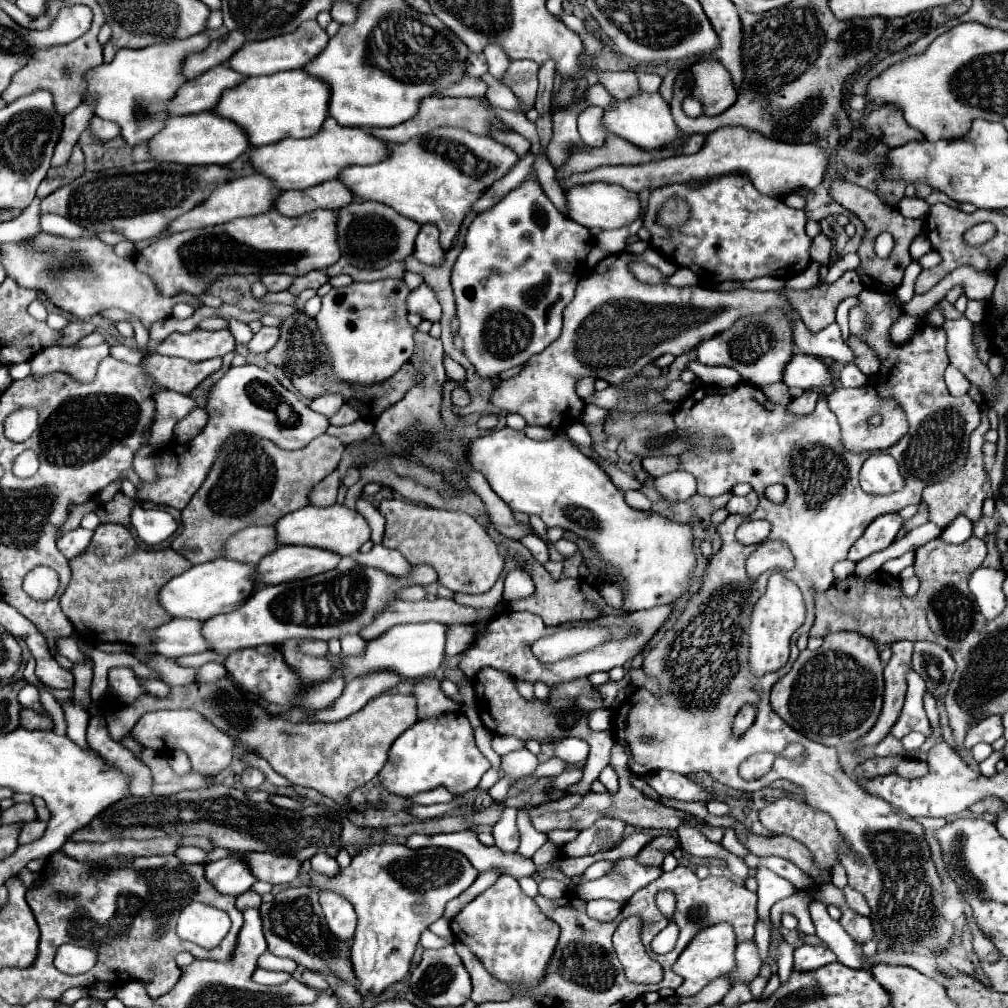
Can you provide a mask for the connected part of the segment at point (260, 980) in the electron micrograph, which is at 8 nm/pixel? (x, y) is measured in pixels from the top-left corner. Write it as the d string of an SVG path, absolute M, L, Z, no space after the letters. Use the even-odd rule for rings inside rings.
M257 968L253 974L253 980L257 984L265 984L265 986L281 984L281 982L287 982L289 978L291 978L291 974L287 974L287 972L271 972L271 970L261 970L261 968Z

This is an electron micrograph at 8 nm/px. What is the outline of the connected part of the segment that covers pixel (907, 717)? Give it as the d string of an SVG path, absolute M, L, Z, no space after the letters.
M911 670L907 674L907 684L909 684L907 700L905 700L905 706L901 710L899 720L891 728L891 734L895 738L903 738L905 734L917 730L917 732L923 732L923 734L929 736L929 720L927 720L927 714L925 714L925 708L923 708L925 682L917 672Z

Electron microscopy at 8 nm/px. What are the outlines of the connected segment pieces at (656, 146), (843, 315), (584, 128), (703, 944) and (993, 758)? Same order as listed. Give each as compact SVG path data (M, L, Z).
M637 92L625 100L615 100L613 106L607 106L603 112L603 128L623 140L627 140L629 144L637 146L643 152L661 152L671 148L673 144L677 144L679 154L695 154L701 150L703 142L705 142L705 134L691 134L685 136L681 134L679 126L675 124L673 116L671 116L671 108L669 104L661 98L659 92Z
M847 298L847 300L843 300L843 302L839 304L839 308L837 308L837 324L839 324L839 326L845 326L845 324L847 324L849 310L851 310L855 304L857 304L857 298Z
M587 106L579 114L577 128L583 144L587 146L601 146L601 142L605 142L607 138L605 130L601 130L601 108L595 108L595 106Z
M713 924L701 928L695 938L689 942L689 946L683 950L683 954L677 958L673 964L673 971L683 978L683 984L675 990L675 994L681 997L691 997L702 990L712 979L729 976L737 962L735 962L735 948L737 948L737 938L733 932L731 924Z
M999 750L999 752L993 752L987 760L983 760L981 764L979 764L979 768L981 768L981 774L985 774L985 776L993 776L997 770L995 770L995 766L997 766L997 762L999 760L1003 760L1003 752Z

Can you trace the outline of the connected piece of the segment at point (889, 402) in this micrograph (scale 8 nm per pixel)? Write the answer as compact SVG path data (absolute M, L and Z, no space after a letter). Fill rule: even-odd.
M861 386L861 388L835 388L831 394L827 394L829 408L837 414L839 424L841 424L841 440L849 450L853 452L865 452L865 450L885 450L893 444L897 444L907 432L909 426L905 422L905 412L893 398L881 398L873 386ZM879 414L881 424L873 426L867 424L871 416Z

